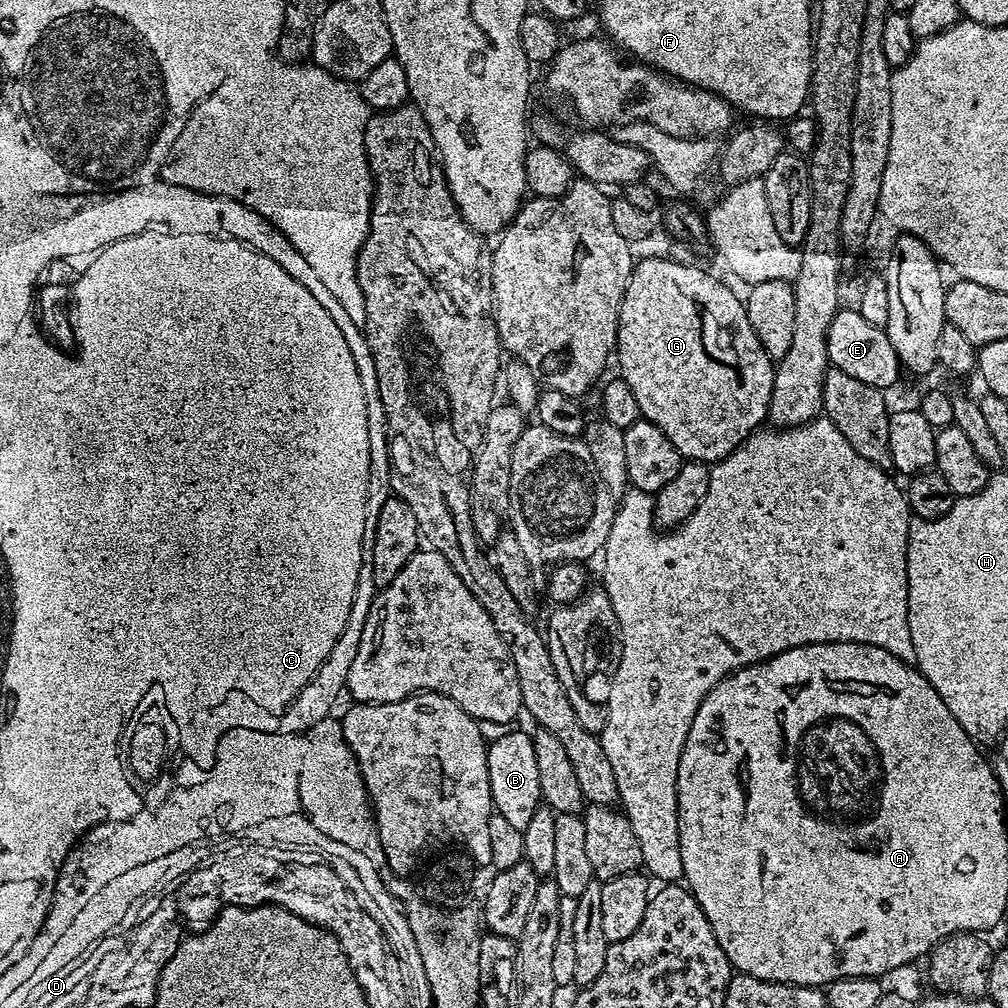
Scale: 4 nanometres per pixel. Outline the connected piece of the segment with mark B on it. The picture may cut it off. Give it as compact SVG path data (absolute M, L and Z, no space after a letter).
M512 731L498 741L488 744L488 773L490 774L490 794L495 815L507 818L518 830L524 830L541 806L538 786L538 762L534 758L534 742L526 731Z

